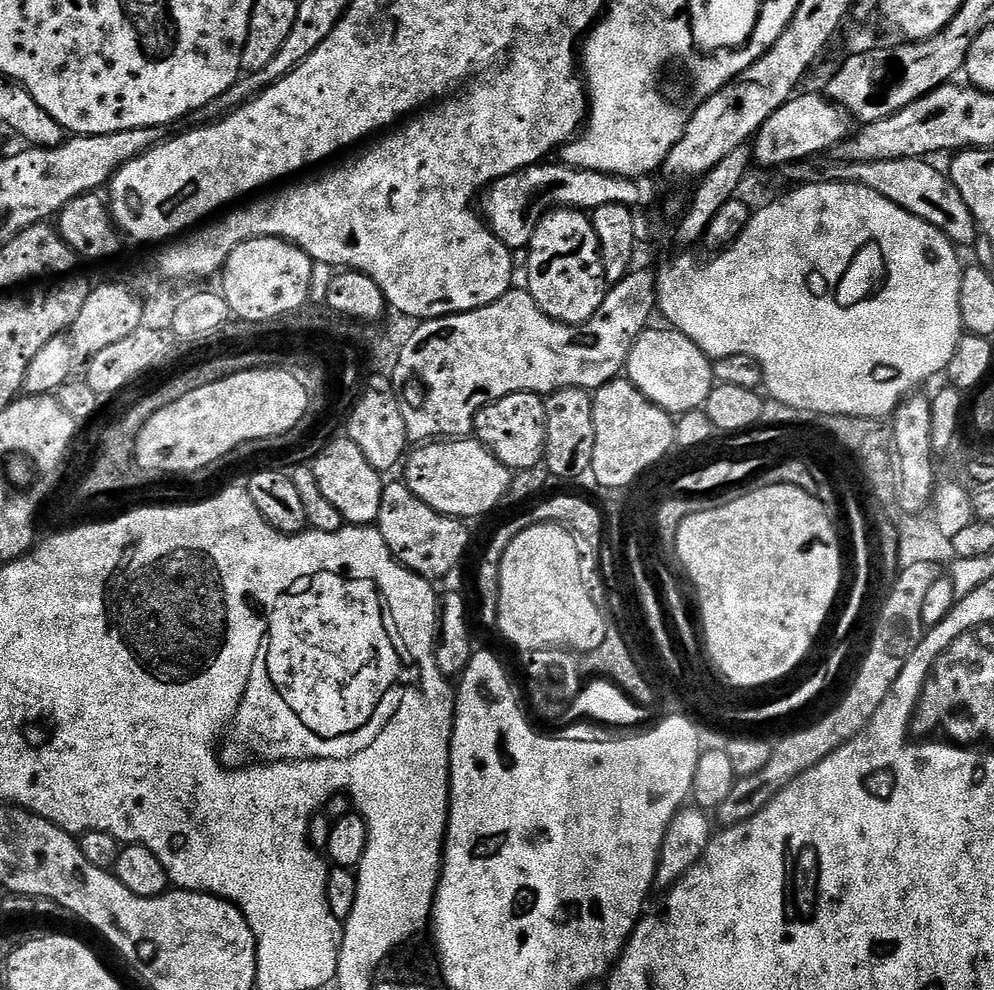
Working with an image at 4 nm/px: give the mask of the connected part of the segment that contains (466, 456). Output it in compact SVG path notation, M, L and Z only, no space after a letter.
M448 438L443 442L428 442L417 448L420 449L416 453L413 451L407 457L408 469L405 470L403 479L406 481L408 489L418 498L422 498L422 502L426 502L426 506L447 516L469 518L468 516L484 516L487 512L494 511L499 506L500 499L504 500L509 495L513 473L479 440L475 438Z

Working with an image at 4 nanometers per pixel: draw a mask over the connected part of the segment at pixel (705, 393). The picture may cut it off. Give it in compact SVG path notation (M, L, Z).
M649 327L634 342L626 365L627 379L663 412L683 414L703 409L714 387L713 361L689 336L663 327Z

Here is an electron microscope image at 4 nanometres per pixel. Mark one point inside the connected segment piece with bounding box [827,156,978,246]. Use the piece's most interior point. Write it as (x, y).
(912, 184)

